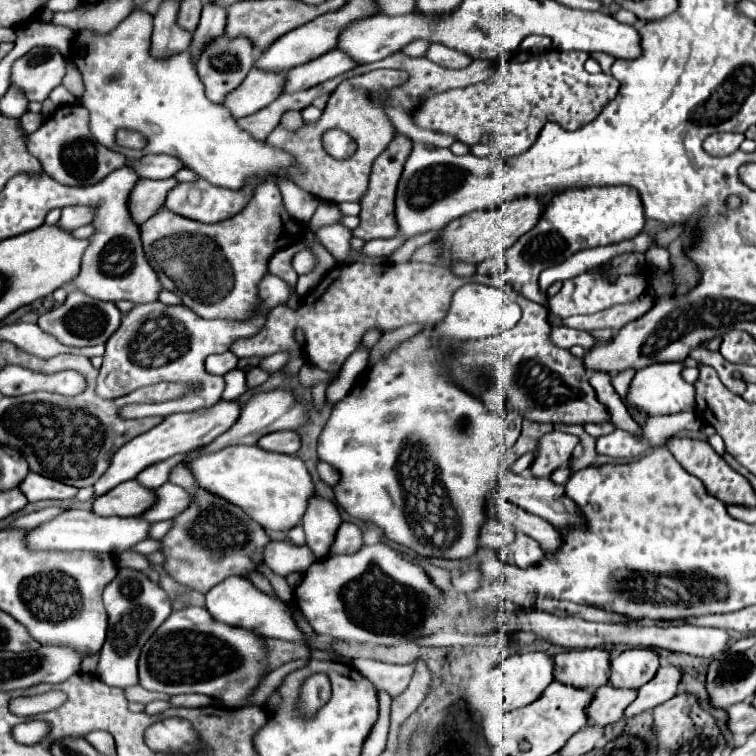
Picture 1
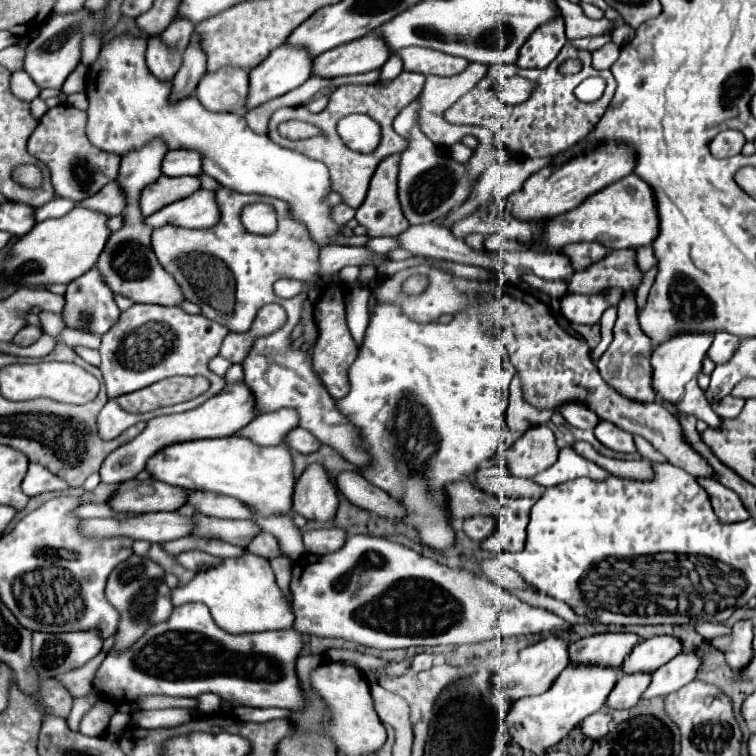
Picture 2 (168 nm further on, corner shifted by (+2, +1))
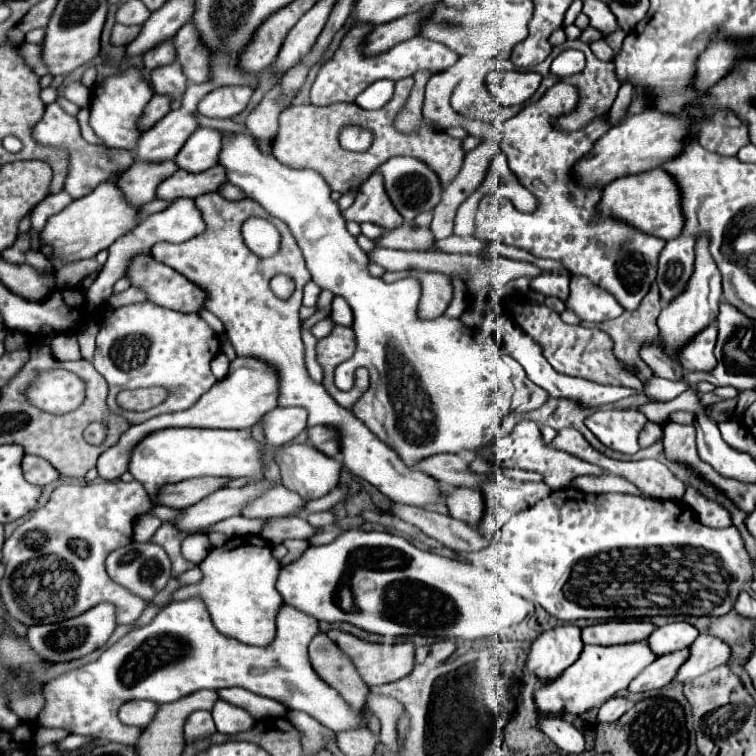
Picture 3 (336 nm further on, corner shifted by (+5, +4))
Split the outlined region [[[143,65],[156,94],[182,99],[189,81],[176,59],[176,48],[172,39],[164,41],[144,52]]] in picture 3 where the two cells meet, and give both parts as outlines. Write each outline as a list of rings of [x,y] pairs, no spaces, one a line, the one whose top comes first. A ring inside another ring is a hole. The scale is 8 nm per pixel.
[[[172,39],[164,41],[147,52],[144,52],[143,65],[145,72],[154,71],[154,68],[164,67],[174,63],[176,48]]]
[[[178,59],[172,64],[154,68],[154,71],[148,72],[148,76],[156,94],[168,95],[174,100],[182,99],[189,85]]]

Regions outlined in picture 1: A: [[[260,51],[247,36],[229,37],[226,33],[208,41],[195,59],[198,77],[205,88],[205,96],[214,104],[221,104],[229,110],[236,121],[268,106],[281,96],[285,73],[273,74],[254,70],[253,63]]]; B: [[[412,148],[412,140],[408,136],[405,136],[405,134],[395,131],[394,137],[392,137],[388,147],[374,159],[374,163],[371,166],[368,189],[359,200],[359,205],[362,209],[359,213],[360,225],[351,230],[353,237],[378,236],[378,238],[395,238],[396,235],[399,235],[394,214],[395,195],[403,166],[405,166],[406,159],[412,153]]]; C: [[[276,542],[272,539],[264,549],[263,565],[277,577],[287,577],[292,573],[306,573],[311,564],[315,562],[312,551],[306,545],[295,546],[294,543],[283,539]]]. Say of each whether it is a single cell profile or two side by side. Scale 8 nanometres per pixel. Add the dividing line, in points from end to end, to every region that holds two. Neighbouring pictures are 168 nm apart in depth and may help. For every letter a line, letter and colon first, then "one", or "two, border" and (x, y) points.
A: two, border (253, 70), (243, 78), (237, 87), (223, 98), (221, 103)
B: one
C: one

